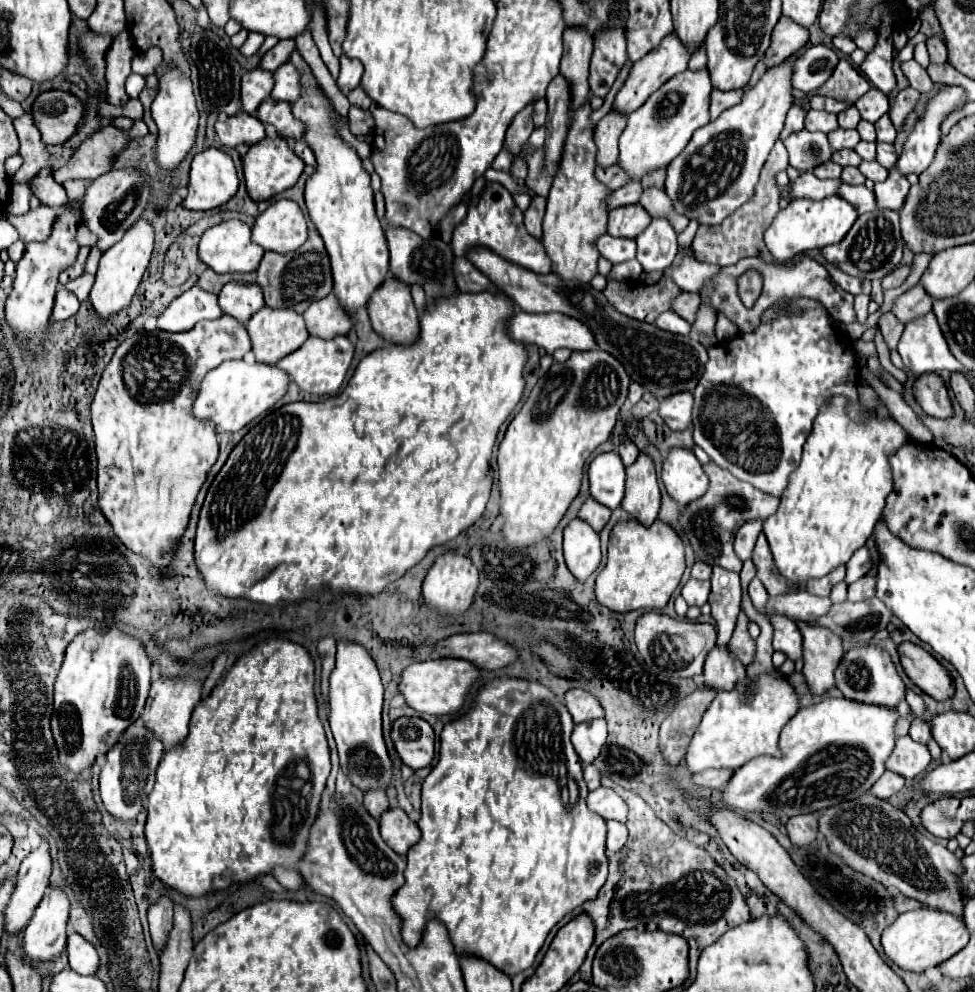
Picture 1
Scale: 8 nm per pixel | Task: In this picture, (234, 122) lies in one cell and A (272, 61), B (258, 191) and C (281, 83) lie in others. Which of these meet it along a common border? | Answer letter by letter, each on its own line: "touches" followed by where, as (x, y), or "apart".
A: apart
B: touches (258, 141)
C: apart

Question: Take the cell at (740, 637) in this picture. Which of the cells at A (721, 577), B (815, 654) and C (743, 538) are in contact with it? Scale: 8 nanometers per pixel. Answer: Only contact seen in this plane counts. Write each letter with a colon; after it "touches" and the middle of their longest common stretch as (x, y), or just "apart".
A: touches (734, 629)
B: apart
C: apart

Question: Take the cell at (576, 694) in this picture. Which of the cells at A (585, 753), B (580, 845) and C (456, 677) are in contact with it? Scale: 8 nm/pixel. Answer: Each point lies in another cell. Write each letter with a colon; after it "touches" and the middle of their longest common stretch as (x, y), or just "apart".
A: touches (588, 720)
B: touches (568, 711)
C: apart

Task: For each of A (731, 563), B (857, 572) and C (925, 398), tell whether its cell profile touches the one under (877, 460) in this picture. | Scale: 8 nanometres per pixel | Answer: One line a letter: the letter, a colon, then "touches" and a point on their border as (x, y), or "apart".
A: touches (775, 511)
B: touches (853, 553)
C: apart

